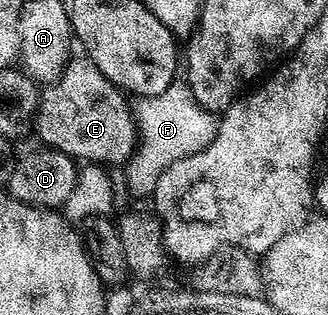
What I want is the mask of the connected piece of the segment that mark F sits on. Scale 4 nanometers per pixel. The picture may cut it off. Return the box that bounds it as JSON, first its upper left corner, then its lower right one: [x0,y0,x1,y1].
[126,81,217,199]

